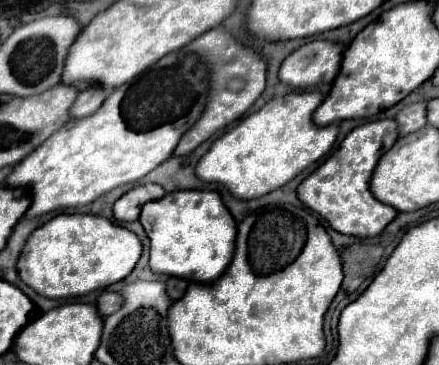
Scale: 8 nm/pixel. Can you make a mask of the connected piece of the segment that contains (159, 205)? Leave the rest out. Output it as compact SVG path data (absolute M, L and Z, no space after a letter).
M173 191L159 201L149 201L139 217L151 239L149 267L153 273L165 273L197 283L211 283L229 267L235 251L237 223L215 191Z

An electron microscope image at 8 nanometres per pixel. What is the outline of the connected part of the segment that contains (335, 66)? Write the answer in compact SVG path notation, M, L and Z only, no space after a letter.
M311 41L293 51L279 69L279 79L293 87L331 83L341 67L345 43Z

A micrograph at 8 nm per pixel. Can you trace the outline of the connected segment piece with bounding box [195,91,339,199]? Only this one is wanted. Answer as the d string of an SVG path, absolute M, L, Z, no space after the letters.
M319 91L275 97L211 145L197 163L197 177L207 183L223 183L237 199L255 199L283 187L311 163L327 155L339 135L339 123L327 127L313 123L313 113L323 99L325 95Z

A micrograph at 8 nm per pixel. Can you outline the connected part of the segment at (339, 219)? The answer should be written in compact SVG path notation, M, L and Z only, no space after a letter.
M377 119L367 121L359 127L355 127L341 143L341 147L325 159L297 189L299 199L323 215L329 225L345 235L355 237L375 237L379 235L397 215L397 211L391 205L385 205L375 199L375 195L369 191L371 173L381 159L383 153L387 153L393 143L397 141L397 121L395 119Z

